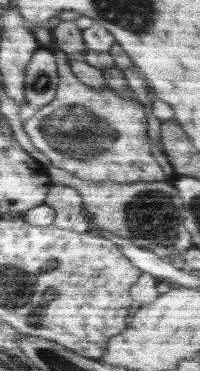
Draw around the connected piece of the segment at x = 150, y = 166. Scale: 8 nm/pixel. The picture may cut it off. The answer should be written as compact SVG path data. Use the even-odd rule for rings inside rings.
M40 27L32 32L36 41L41 46L48 45L55 55L59 75L54 99L24 122L24 131L29 135L34 147L44 153L54 167L66 169L68 173L80 179L90 179L94 182L103 182L108 179L118 183L162 181L164 170L150 155L151 145L148 145L150 141L146 139L148 121L142 103L138 99L122 99L118 97L118 93L114 93L107 87L94 89L82 83L72 73L68 57L56 45L51 36L51 30ZM100 149L104 149L106 161L94 163L94 151L100 151Z

